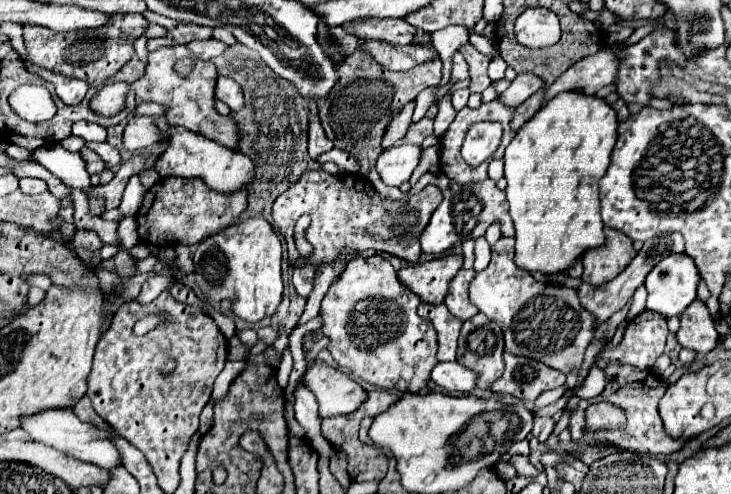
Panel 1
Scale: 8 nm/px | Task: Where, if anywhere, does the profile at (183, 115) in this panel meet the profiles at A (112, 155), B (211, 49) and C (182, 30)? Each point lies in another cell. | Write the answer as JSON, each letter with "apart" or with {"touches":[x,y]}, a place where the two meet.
{"A":"apart","B":{"touches":[196,55]},"C":{"touches":[167,45]}}

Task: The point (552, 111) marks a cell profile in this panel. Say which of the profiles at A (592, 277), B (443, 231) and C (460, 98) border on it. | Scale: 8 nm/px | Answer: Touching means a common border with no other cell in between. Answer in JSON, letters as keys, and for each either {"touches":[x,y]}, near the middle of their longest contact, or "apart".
{"A":{"touches":[596,247]},"B":{"touches":[509,214]},"C":"apart"}

